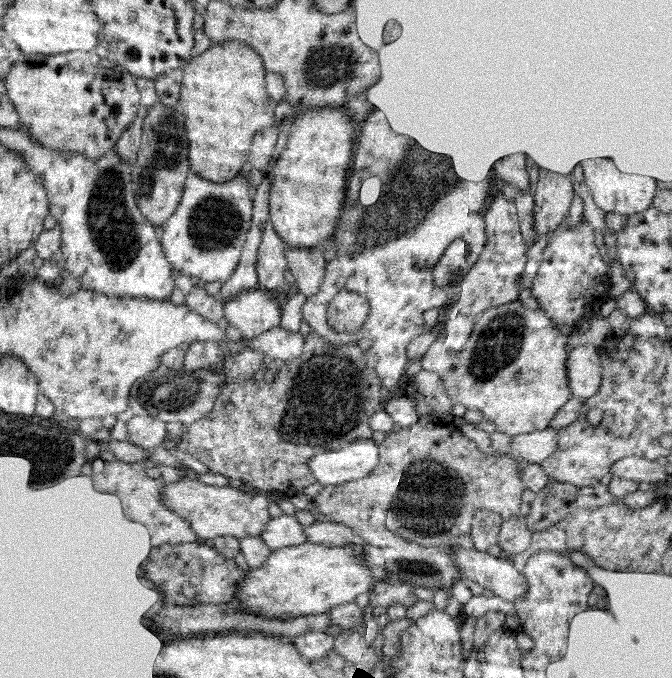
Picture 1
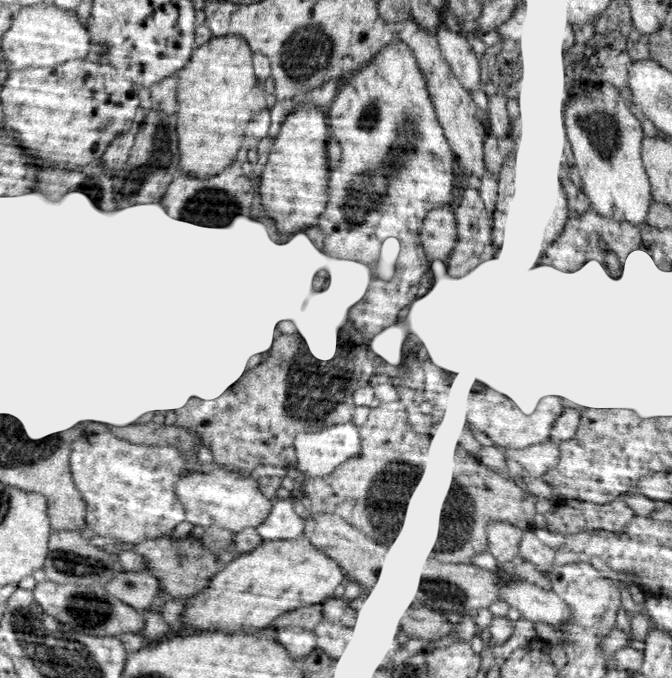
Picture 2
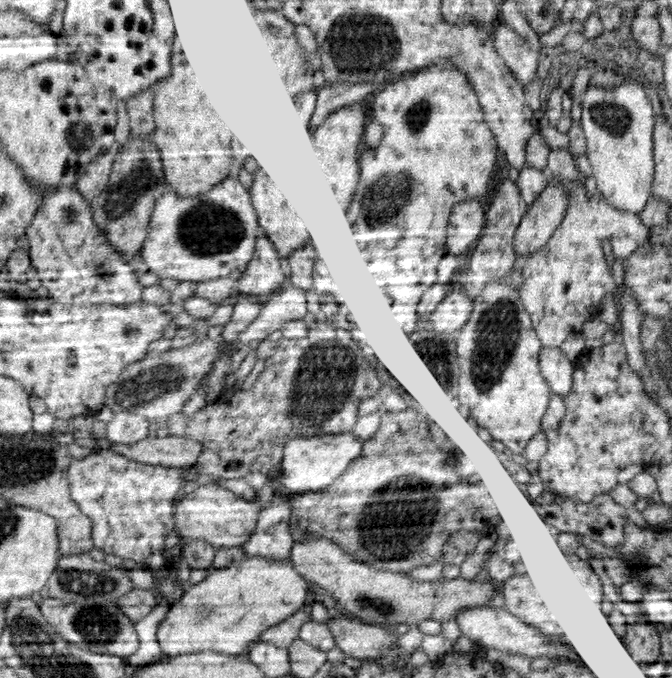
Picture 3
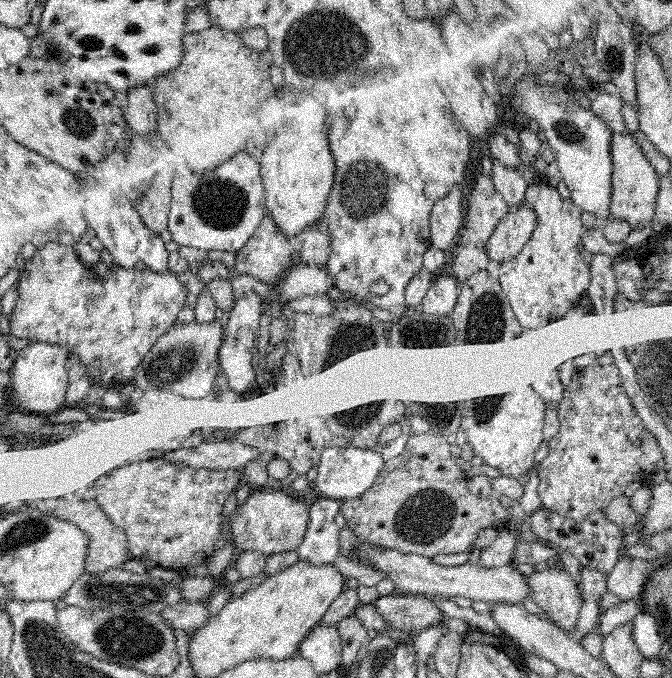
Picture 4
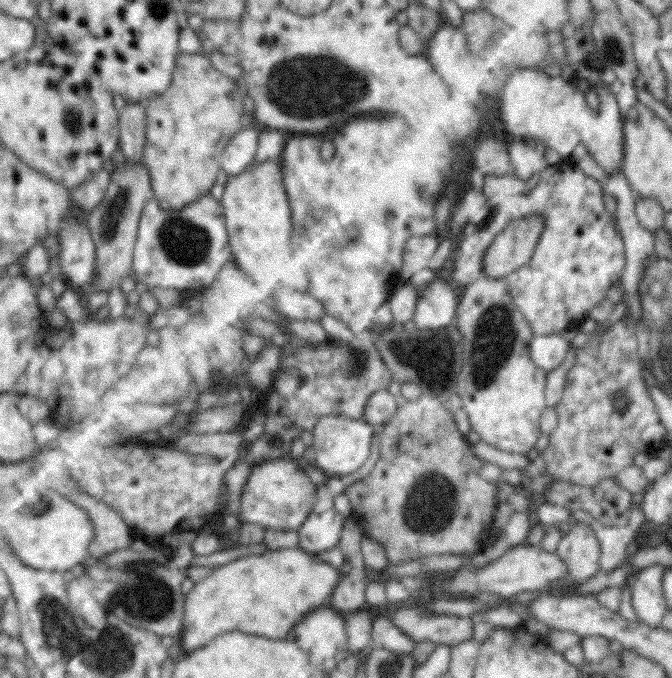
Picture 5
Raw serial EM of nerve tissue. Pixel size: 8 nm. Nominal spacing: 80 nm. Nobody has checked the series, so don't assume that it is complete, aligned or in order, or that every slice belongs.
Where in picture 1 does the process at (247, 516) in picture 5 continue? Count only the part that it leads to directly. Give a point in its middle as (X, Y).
(217, 512)

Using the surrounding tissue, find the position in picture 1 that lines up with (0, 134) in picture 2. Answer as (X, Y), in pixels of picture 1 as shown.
(11, 129)

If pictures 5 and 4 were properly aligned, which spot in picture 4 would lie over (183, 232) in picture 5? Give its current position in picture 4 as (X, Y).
(212, 200)

